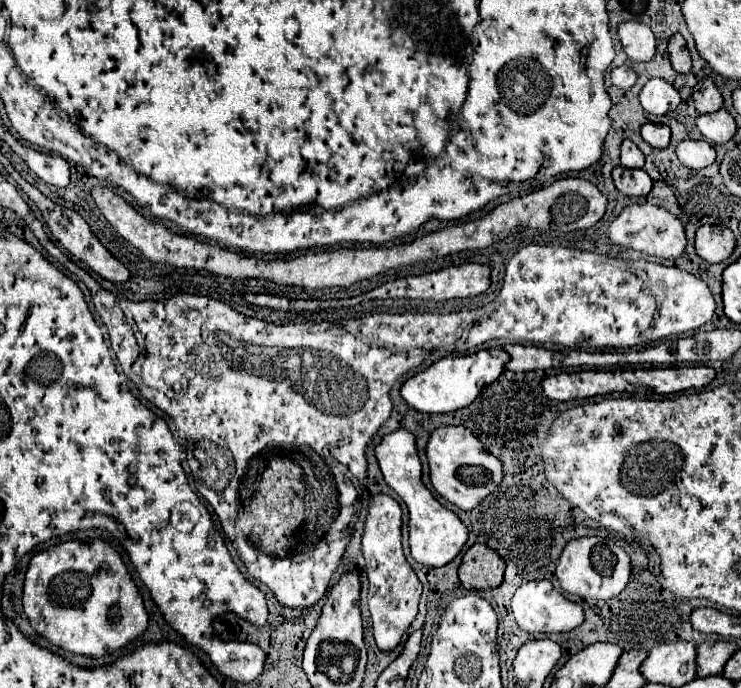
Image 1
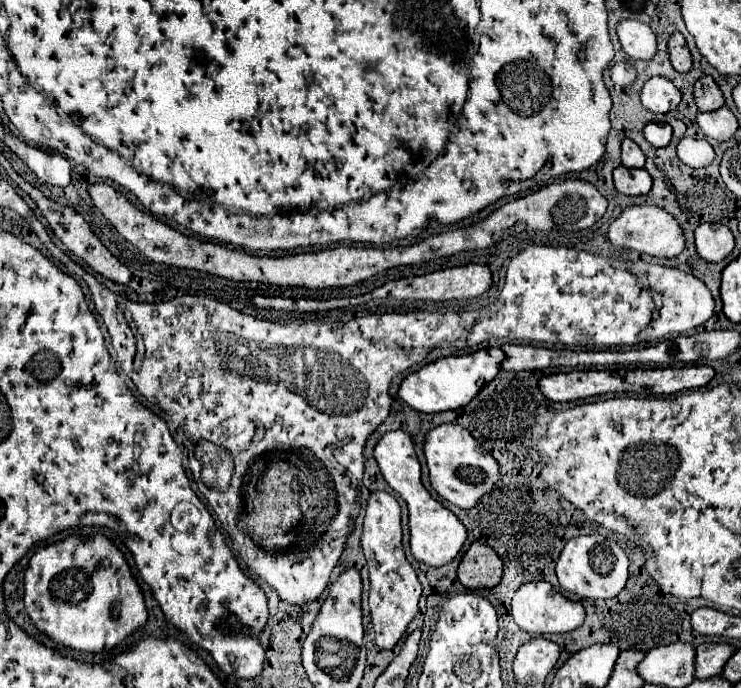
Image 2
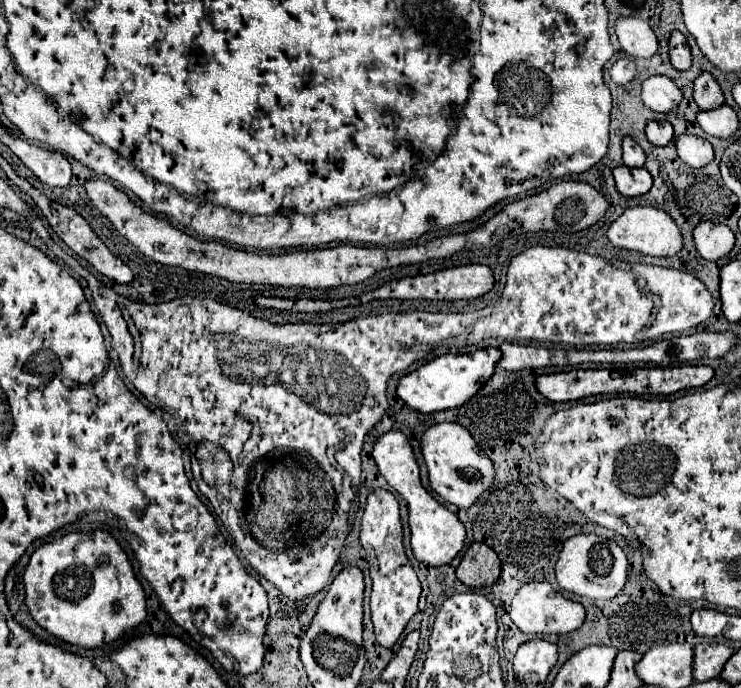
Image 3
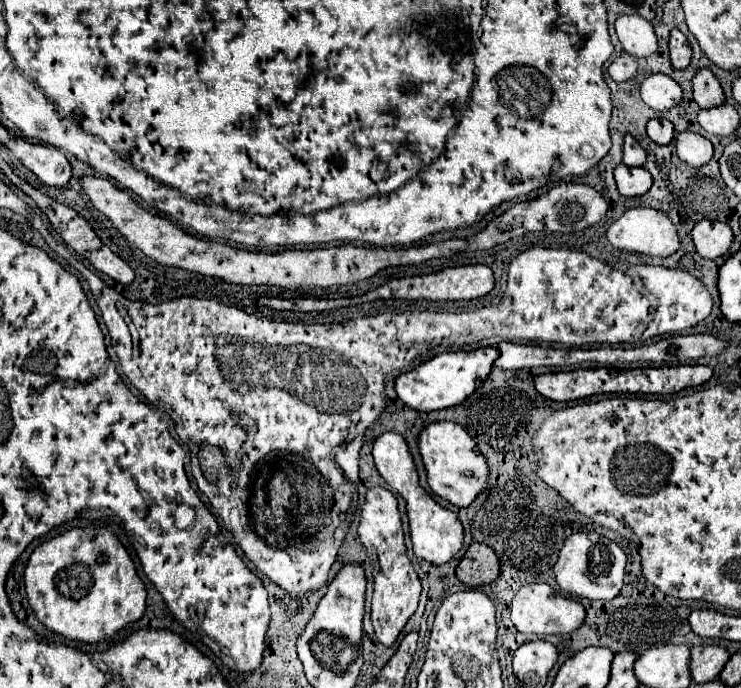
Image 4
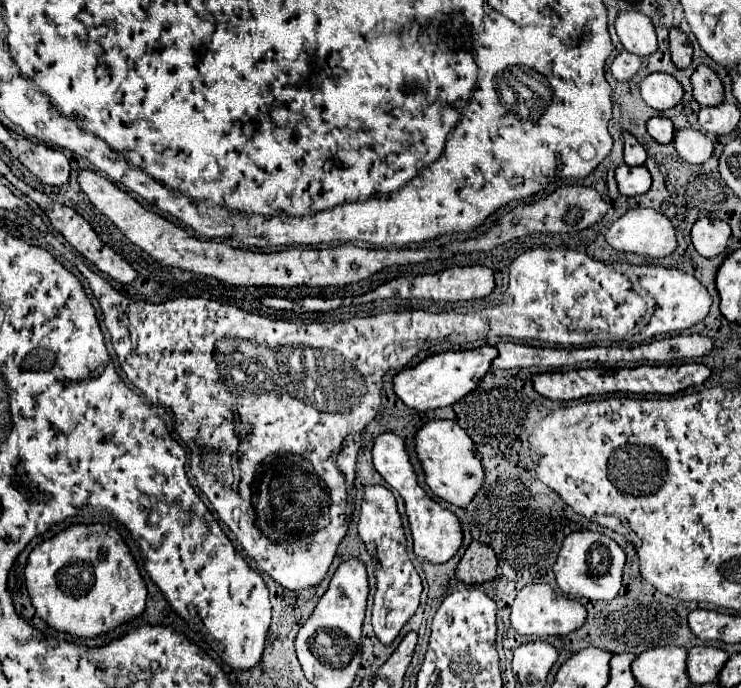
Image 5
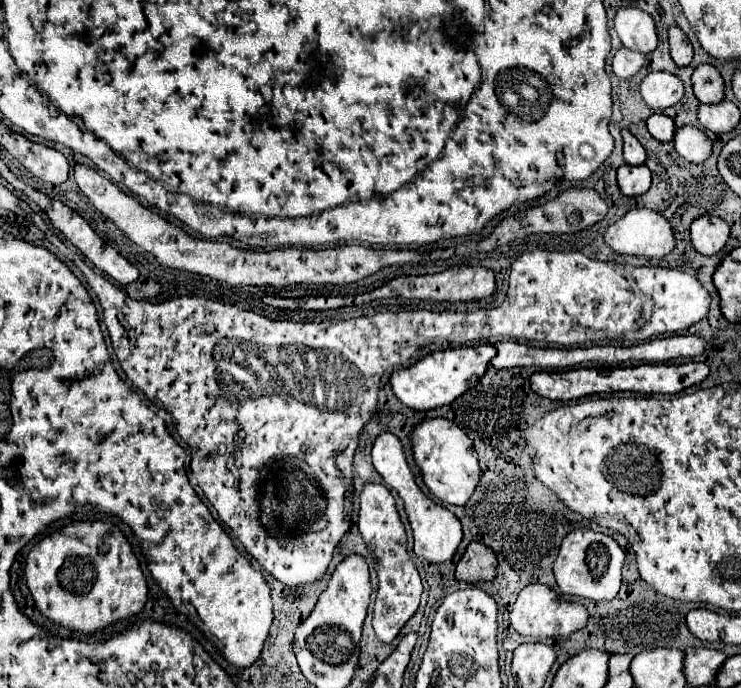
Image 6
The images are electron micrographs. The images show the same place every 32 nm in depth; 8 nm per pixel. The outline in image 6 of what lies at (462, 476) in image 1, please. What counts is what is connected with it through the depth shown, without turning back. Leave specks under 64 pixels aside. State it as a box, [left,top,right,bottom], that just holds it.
[410,418,480,506]

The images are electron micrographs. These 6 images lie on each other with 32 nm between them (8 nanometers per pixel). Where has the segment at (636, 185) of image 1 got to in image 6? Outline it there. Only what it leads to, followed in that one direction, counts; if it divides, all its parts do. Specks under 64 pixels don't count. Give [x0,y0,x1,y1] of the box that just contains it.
[618,166,650,196]

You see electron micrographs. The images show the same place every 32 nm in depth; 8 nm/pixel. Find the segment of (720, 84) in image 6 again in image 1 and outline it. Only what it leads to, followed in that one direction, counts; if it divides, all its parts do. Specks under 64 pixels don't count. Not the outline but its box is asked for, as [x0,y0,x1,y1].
[694,78,724,114]

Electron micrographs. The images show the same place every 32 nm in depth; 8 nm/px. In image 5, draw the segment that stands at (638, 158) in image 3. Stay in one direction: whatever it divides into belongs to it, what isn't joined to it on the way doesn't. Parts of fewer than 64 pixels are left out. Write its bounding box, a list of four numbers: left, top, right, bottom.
[624,132,646,166]

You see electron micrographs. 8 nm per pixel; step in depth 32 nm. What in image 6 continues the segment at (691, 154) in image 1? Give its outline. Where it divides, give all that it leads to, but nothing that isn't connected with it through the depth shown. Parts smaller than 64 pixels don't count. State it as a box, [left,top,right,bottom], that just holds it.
[674,126,712,162]

